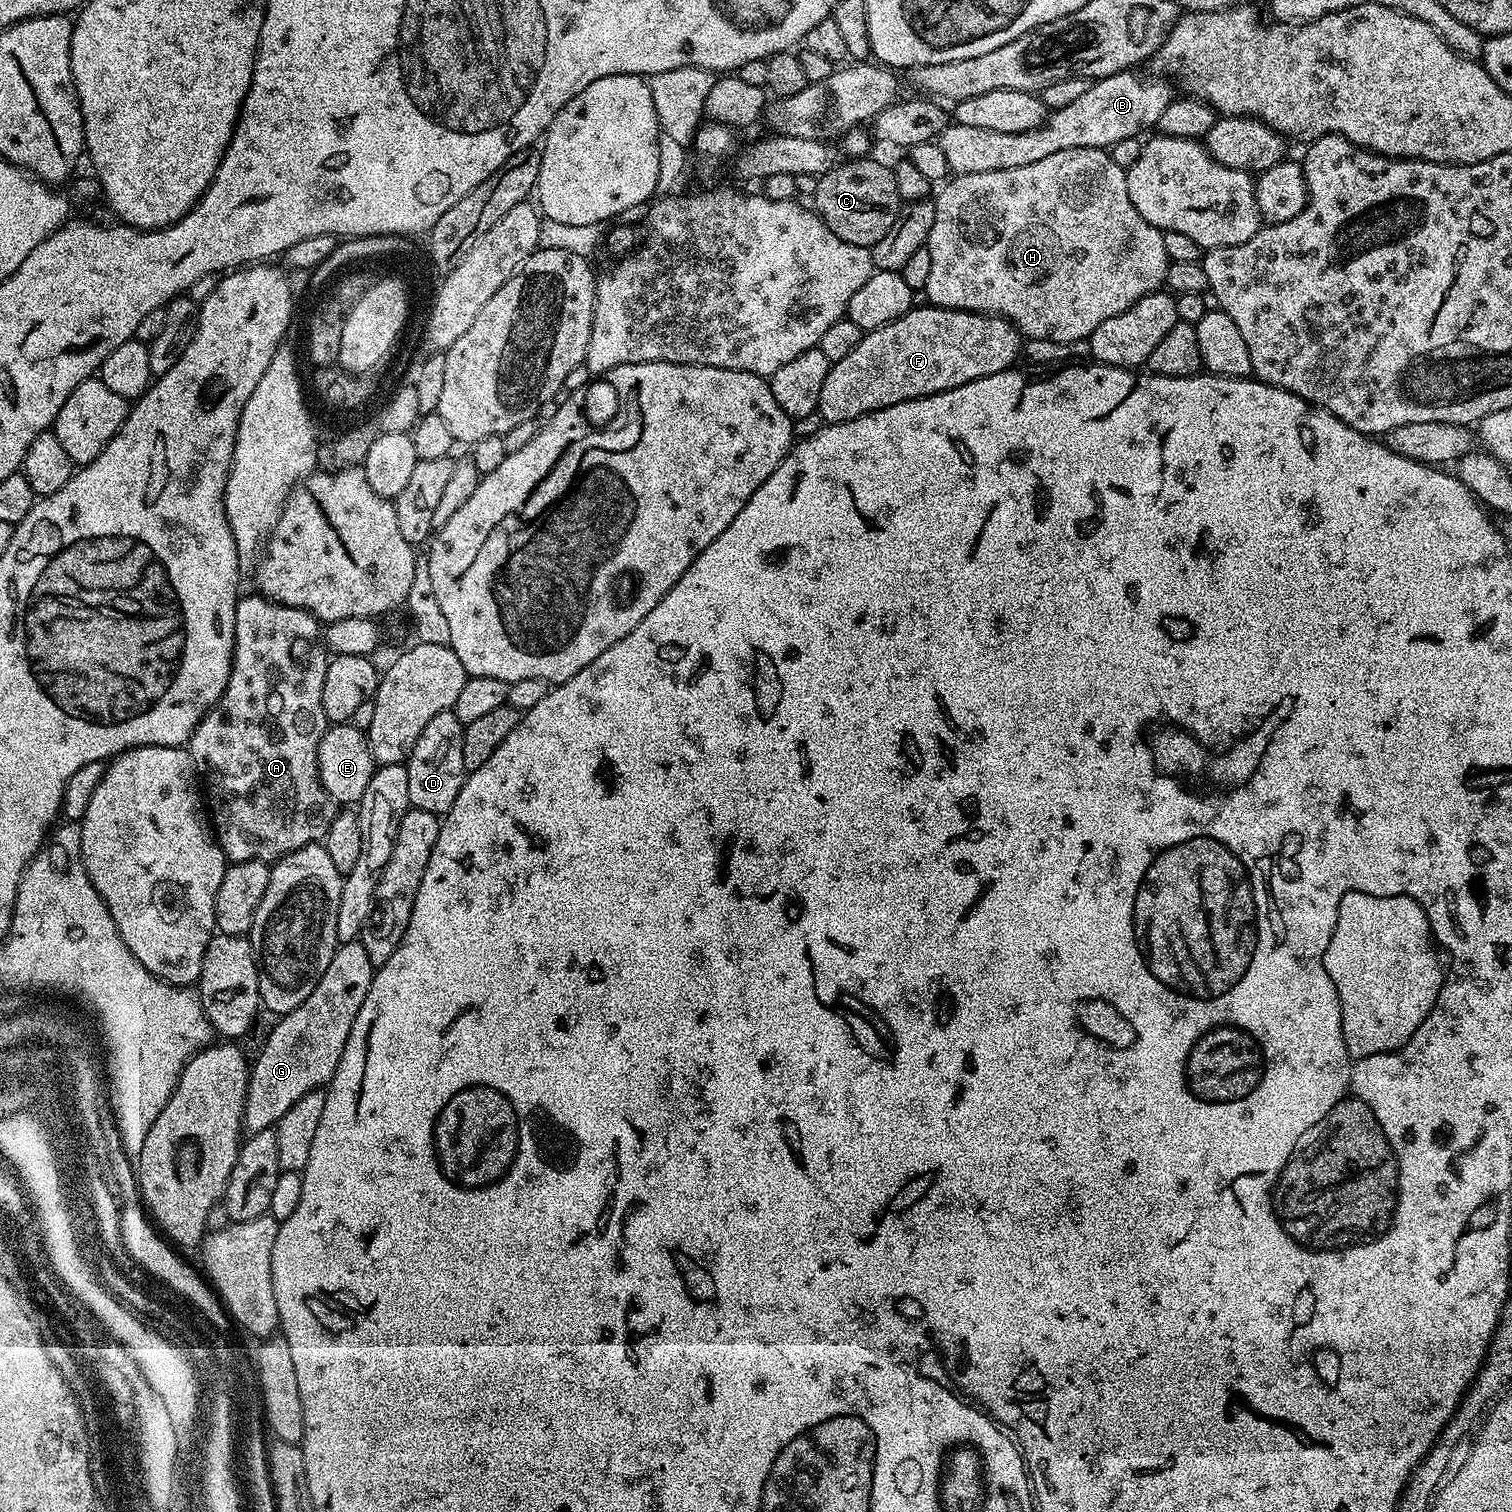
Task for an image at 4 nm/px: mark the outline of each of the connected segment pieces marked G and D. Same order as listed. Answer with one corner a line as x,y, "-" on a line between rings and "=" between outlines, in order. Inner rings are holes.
359,939
351,940
337,947
334,958
330,958
330,966
326,966
326,974
314,986
314,991
302,1006
290,1010
279,1017
276,1025
268,1032
264,1045
260,1048
256,1060
251,1061
248,1074
248,1093
244,1099
243,1131
248,1136
256,1135
280,1123
280,1119
300,1101
307,1092
323,1089
332,1079
334,1070
342,1058
342,1050
350,1038
350,1030
354,1026
354,1018
358,1018
358,1010
362,1002
366,1002
366,990
370,990
370,982
374,965
370,962
370,954
366,954
366,946
=
455,711
434,714
426,722
426,730
414,742
414,750
406,761
408,781
410,782
409,805
418,810
447,814
454,806
466,779
464,767
464,724

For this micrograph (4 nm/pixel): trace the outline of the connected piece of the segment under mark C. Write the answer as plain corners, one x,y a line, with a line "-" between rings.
848,158
837,163
835,168
815,181
814,203
816,215
827,228
838,234
838,238
842,238
842,242
850,242
869,250
880,241
882,234
886,234
886,230
890,230
902,207
893,169
872,159

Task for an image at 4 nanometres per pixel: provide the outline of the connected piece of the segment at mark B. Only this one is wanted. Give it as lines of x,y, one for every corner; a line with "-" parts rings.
1135,71
1119,72
1113,76
1104,76
1090,86
1086,94
1079,95
1068,106
1062,106
1045,119
1044,123
1032,132
1022,134
998,134
996,130
978,130
978,126
962,126
952,122
938,137
939,148
944,155
944,162
949,173
957,176
978,174
990,170
1010,170
1014,166
1030,166
1030,162
1038,162
1038,158
1050,158
1050,154
1058,154
1062,150
1071,148
1111,148
1114,142
1130,140
1137,137
1147,124
1157,125
1166,110
1166,106
1173,101
1173,85
1160,80
1143,80
1135,76

